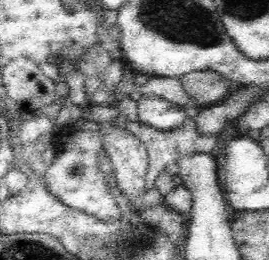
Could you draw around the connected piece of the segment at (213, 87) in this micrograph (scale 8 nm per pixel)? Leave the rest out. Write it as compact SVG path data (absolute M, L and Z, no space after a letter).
M209 69L188 72L180 79L184 91L193 98L199 108L213 105L217 100L225 100L227 96L228 78L218 72Z

